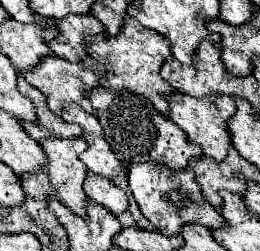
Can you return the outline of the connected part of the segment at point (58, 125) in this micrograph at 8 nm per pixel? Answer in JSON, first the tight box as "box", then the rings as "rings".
{"box":[17,76,81,140],"rings":[[[19,76],[19,80],[17,80],[17,90],[33,100],[33,106],[35,106],[35,112],[37,112],[37,122],[21,122],[21,126],[25,128],[25,132],[33,140],[41,140],[41,138],[47,138],[47,136],[61,136],[61,138],[81,136],[81,128],[77,124],[65,122],[61,116],[55,116],[47,108],[45,96],[37,88],[27,84],[23,76]]]}

